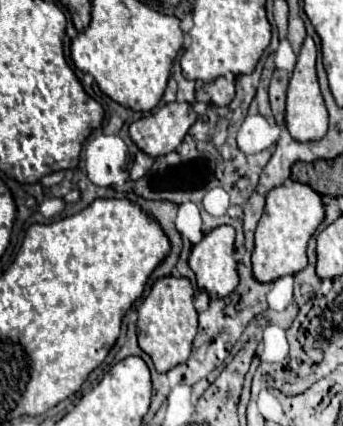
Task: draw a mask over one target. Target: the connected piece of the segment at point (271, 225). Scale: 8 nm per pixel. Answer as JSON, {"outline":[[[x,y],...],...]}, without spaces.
{"outline":[[[287,181],[271,193],[267,193],[267,205],[265,213],[255,229],[255,247],[251,253],[251,265],[253,265],[253,277],[255,281],[269,283],[279,279],[281,275],[293,275],[307,267],[307,243],[319,223],[323,221],[325,209],[321,195],[315,193],[309,185]]]}

